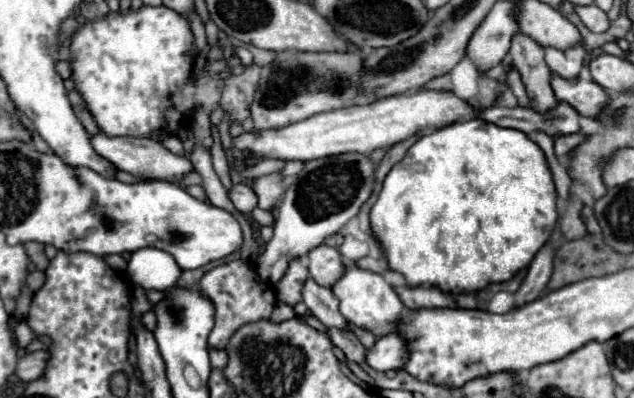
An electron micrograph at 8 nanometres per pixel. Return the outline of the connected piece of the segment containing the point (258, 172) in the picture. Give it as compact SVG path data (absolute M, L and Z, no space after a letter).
M262 160L262 162L256 162L252 164L248 170L242 172L242 176L246 180L250 178L258 178L258 176L266 176L266 174L272 174L272 172L280 172L284 168L284 160Z

